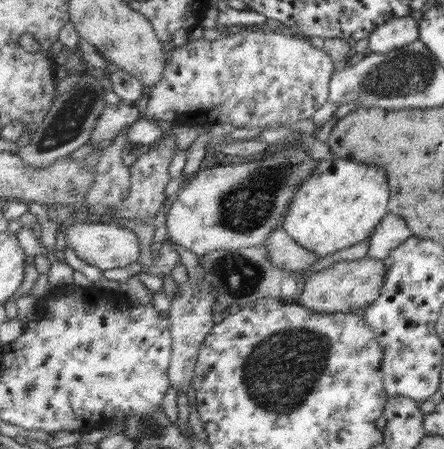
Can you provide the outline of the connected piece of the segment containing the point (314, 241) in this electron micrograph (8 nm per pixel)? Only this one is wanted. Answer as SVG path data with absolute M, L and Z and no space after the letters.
M339 157L321 160L295 194L283 227L299 245L309 248L318 257L327 257L369 239L390 212L391 195L385 168Z

